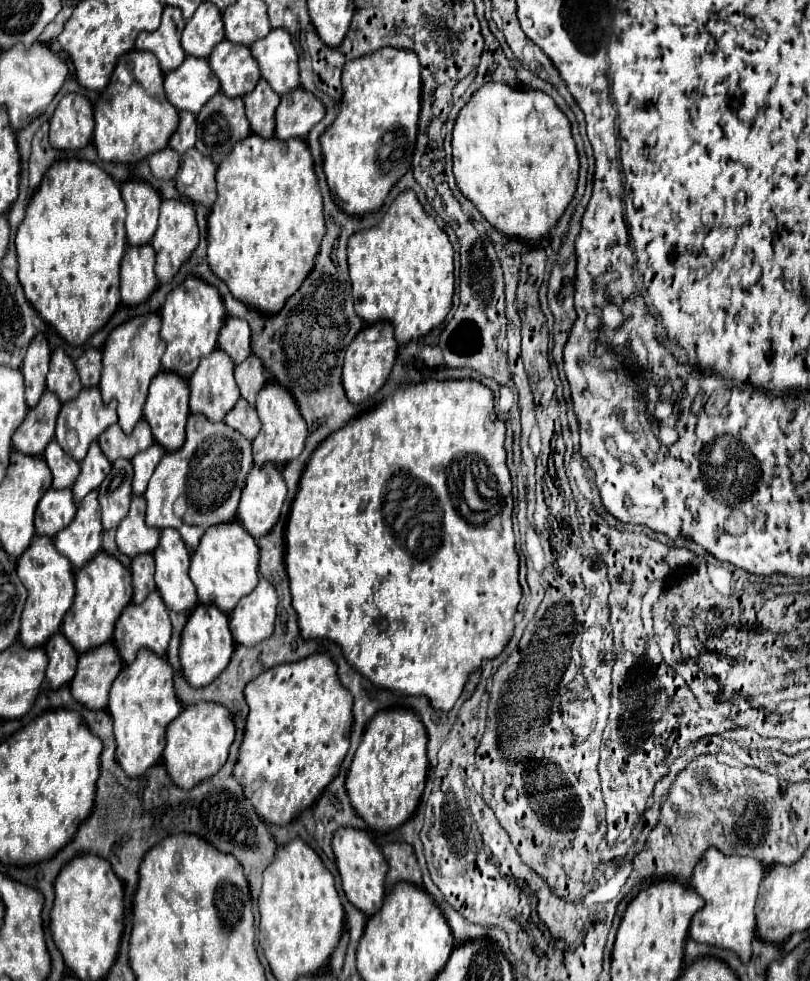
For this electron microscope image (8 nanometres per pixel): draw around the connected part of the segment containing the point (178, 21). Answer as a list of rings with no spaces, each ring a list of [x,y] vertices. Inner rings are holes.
[[[165,5],[163,19],[157,31],[153,33],[139,33],[135,47],[141,51],[153,53],[161,61],[161,69],[165,73],[177,69],[181,61],[185,61],[185,51],[181,49],[181,29],[185,27],[185,21],[181,17],[181,11],[177,7]]]

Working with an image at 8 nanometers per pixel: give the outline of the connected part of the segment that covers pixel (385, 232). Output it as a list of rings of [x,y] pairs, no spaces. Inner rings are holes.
[[[403,191],[389,207],[381,223],[371,229],[357,231],[349,239],[349,271],[355,299],[355,313],[366,324],[389,321],[397,333],[397,343],[407,345],[439,327],[453,305],[455,275],[453,275],[453,247],[447,233],[429,217],[413,191]]]

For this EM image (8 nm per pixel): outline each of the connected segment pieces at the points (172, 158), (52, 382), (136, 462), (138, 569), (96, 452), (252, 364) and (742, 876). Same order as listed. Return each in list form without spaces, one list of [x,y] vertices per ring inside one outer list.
[[[171,147],[163,149],[163,151],[157,151],[149,157],[149,167],[151,167],[151,173],[153,177],[157,179],[173,179],[177,169],[181,165],[181,155],[177,151],[173,151]]]
[[[63,347],[55,349],[51,355],[51,369],[47,375],[47,389],[59,397],[59,401],[71,401],[71,397],[77,397],[77,393],[83,389],[79,381],[79,373],[75,369],[75,363],[65,353]]]
[[[153,443],[149,449],[145,449],[143,453],[137,453],[137,457],[133,457],[133,467],[135,467],[133,495],[143,495],[145,493],[149,477],[153,475],[153,469],[161,461],[163,453],[165,453],[165,449],[161,445]]]
[[[145,553],[141,557],[135,557],[131,563],[131,575],[133,575],[133,603],[141,603],[145,601],[145,597],[155,591],[155,581],[153,581],[153,573],[155,573],[155,561],[151,553]]]
[[[93,443],[87,451],[87,457],[81,463],[81,475],[77,477],[75,485],[71,487],[73,501],[79,503],[89,491],[97,489],[103,483],[103,479],[109,475],[109,469],[111,469],[109,459],[101,453],[99,445]]]
[[[249,355],[241,365],[235,367],[235,381],[241,389],[241,397],[249,401],[249,405],[255,405],[257,393],[267,383],[267,375],[263,369],[263,363],[257,355]]]
[[[707,849],[691,875],[691,887],[705,901],[693,915],[689,937],[695,943],[715,945],[735,951],[743,963],[751,961],[751,943],[755,939],[755,899],[765,875],[763,863],[753,857],[727,857],[717,849]]]

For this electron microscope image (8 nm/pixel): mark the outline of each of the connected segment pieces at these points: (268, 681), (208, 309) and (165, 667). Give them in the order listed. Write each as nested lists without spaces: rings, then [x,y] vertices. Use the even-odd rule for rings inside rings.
[[[315,653],[307,659],[277,665],[255,677],[245,687],[249,703],[245,739],[239,749],[239,759],[233,769],[235,779],[241,783],[245,797],[253,803],[263,821],[273,825],[291,823],[303,809],[311,807],[323,789],[339,773],[341,761],[349,751],[349,733],[353,725],[353,697],[337,677],[337,665],[329,653]]]
[[[189,277],[183,285],[173,289],[167,295],[167,301],[161,309],[161,337],[167,341],[167,351],[161,359],[165,371],[173,371],[185,379],[189,379],[203,355],[209,355],[217,347],[219,331],[227,319],[225,305],[219,291],[213,285],[207,285],[201,279]]]
[[[141,649],[137,659],[121,671],[121,677],[109,691],[109,713],[115,721],[117,739],[117,763],[129,777],[141,777],[153,767],[165,747],[165,729],[181,713],[181,703],[173,689],[173,667],[165,657],[155,655],[149,649]]]

